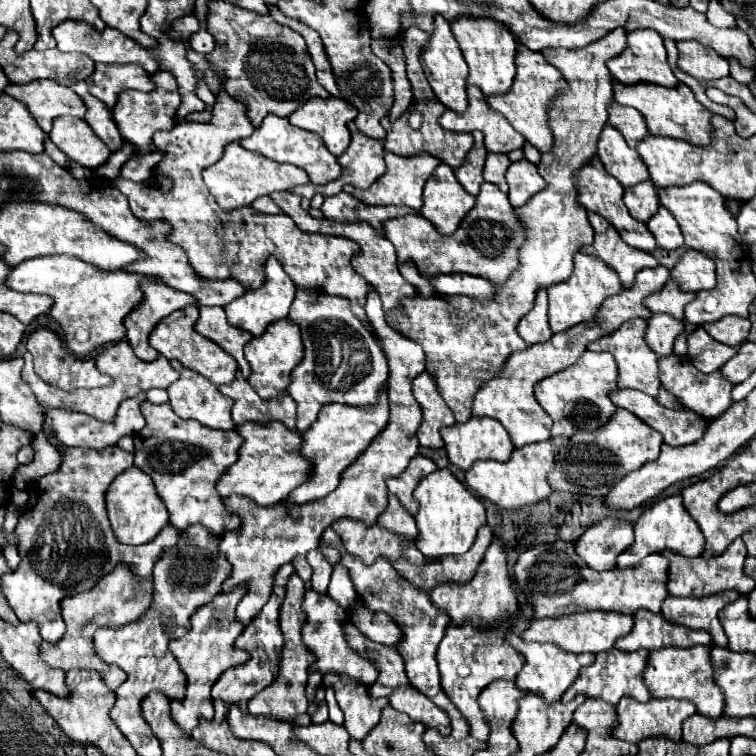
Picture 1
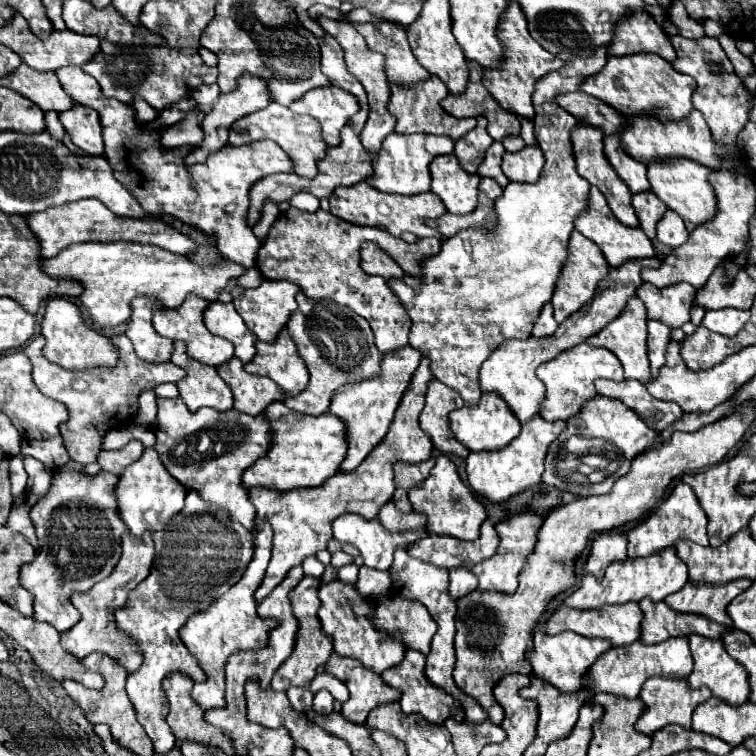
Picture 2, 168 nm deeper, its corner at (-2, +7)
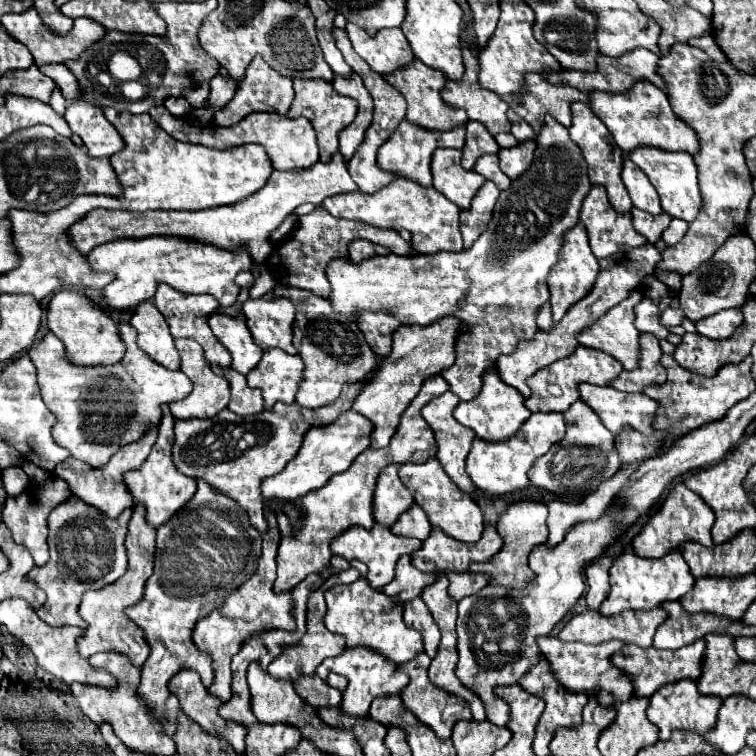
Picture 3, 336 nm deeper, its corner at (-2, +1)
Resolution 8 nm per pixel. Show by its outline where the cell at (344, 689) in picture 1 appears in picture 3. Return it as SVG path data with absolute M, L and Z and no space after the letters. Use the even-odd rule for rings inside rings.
M346 649L342 655L338 657L330 657L324 659L318 669L316 675L322 681L328 681L328 671L336 671L340 675L346 675L348 679L348 687L344 691L344 701L342 701L342 713L356 717L356 719L366 719L368 717L368 709L370 703L380 697L380 695L400 695L402 689L408 685L408 677L404 677L398 671L398 665L392 665L390 661L384 661L382 657L376 657L376 653L368 653L368 649Z

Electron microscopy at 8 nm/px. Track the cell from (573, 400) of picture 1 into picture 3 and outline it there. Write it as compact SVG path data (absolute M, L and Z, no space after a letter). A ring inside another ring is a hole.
M578 347L572 355L554 361L552 365L540 369L536 375L528 379L528 387L532 389L532 397L526 401L526 407L532 413L564 413L568 407L578 401L578 385L580 383L592 383L592 385L610 385L618 375L624 371L624 367L610 355L600 353L596 349Z

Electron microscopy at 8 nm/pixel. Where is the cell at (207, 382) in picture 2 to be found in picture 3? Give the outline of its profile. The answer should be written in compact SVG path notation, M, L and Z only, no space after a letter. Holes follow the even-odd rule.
M176 339L176 349L180 353L180 359L182 359L182 365L180 365L180 371L190 377L194 389L190 395L186 395L184 399L176 401L170 405L170 411L176 419L190 419L190 417L196 417L196 419L210 419L214 417L218 411L226 409L228 407L228 401L230 401L230 389L228 389L228 381L224 381L222 377L216 377L210 369L210 365L204 361L204 351L200 349L200 345L192 339Z

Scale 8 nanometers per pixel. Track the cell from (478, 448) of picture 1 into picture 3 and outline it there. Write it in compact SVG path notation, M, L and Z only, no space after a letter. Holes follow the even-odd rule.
M490 369L488 373L484 373L484 379L482 381L484 383L482 383L480 395L476 399L472 399L472 401L460 401L458 407L454 409L454 417L464 427L470 427L476 433L476 437L482 439L482 441L490 441L490 443L506 441L506 439L510 439L520 429L520 425L532 413L526 409L522 395L516 389L512 389L510 385L504 385L496 377L496 371L494 369Z

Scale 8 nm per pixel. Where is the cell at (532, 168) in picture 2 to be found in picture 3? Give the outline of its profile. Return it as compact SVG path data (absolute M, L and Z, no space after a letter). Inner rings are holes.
M524 141L524 143L518 143L512 149L500 149L498 157L500 157L502 171L512 181L516 181L532 165L534 149L536 149L536 141Z

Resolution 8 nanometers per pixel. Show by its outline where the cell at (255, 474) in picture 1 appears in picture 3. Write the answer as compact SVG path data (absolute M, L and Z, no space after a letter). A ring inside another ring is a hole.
M344 411L336 421L328 425L310 427L304 435L302 447L296 453L296 457L288 461L288 465L278 475L266 477L262 481L262 497L294 501L296 497L324 487L334 473L346 471L352 465L352 461L368 447L368 433L372 433L372 425L368 425L364 417L352 411Z

